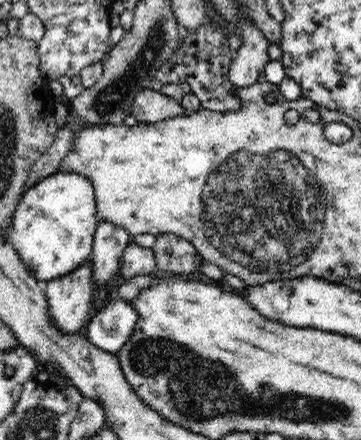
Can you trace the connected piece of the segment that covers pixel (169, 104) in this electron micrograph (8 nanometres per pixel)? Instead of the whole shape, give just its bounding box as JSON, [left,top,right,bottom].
[131,88,188,124]

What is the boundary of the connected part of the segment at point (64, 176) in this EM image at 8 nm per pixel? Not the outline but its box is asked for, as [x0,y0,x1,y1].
[9,172,97,285]

